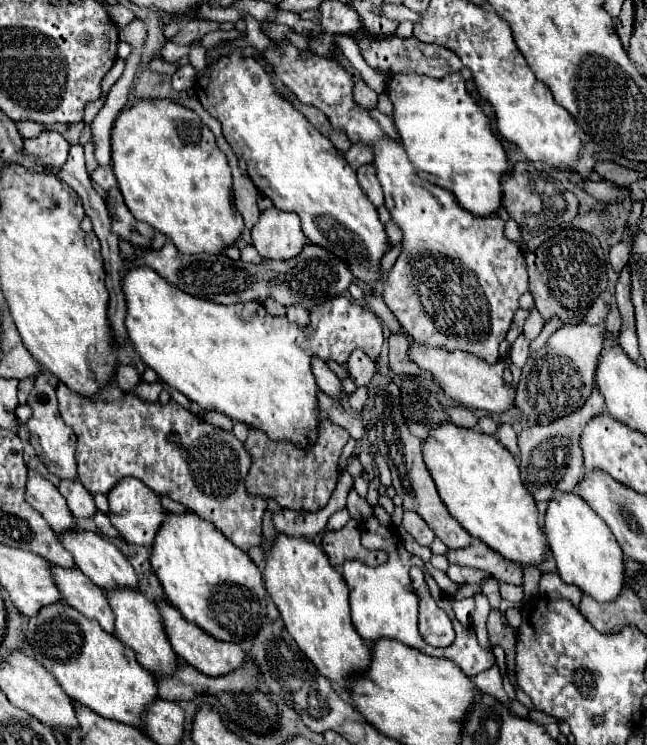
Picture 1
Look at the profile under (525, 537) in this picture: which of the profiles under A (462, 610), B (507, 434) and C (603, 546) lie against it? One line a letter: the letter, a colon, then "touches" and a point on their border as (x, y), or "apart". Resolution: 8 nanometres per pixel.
A: apart
B: touches (505, 447)
C: touches (546, 539)

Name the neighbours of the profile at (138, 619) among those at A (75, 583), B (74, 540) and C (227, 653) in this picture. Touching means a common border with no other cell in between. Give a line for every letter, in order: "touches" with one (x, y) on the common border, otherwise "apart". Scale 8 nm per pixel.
A: touches (112, 611)
B: touches (121, 587)
C: touches (166, 632)

